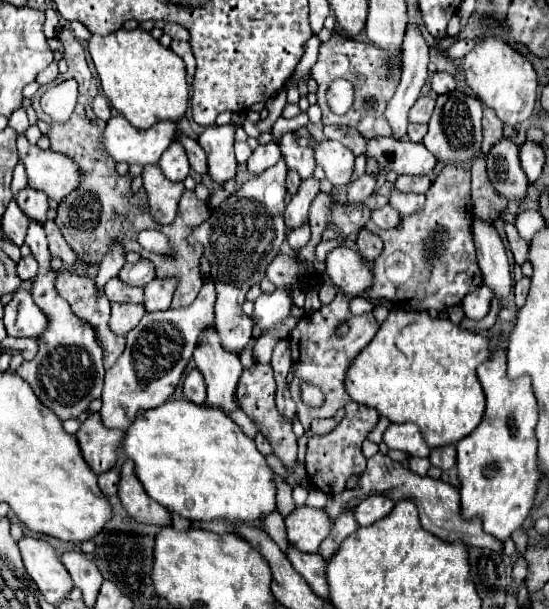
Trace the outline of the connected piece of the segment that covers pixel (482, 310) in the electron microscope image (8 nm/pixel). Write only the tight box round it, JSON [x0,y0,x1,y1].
[463,286,493,320]

